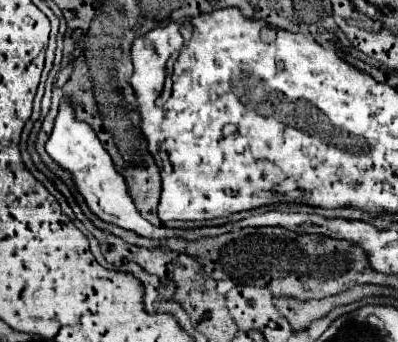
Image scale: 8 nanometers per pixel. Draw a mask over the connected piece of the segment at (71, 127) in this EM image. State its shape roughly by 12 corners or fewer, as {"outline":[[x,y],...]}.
{"outline":[[65,101],[45,145],[99,219],[149,239],[145,221],[93,129]]}

